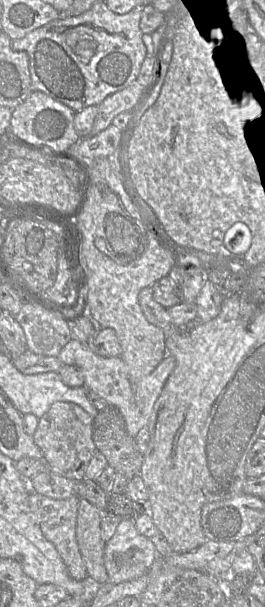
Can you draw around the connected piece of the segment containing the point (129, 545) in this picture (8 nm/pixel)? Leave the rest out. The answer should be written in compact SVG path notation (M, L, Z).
M123 519L104 548L107 582L119 584L146 574L156 559L153 542L141 535L134 519Z

